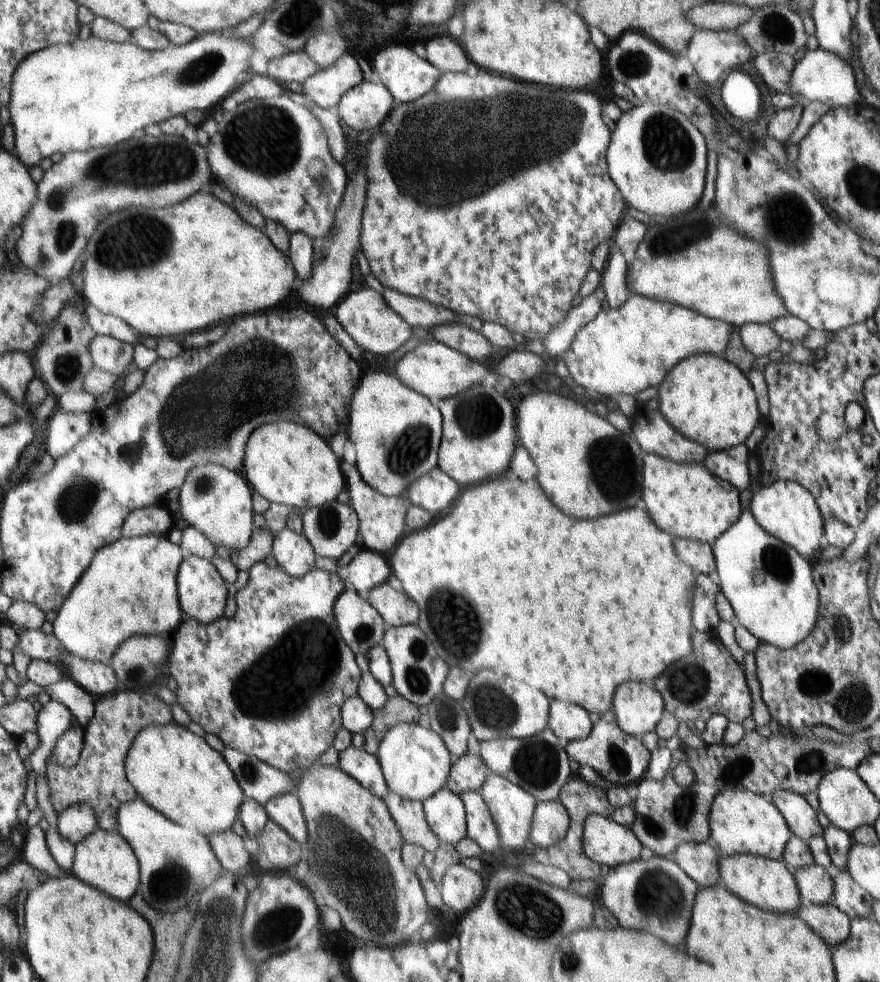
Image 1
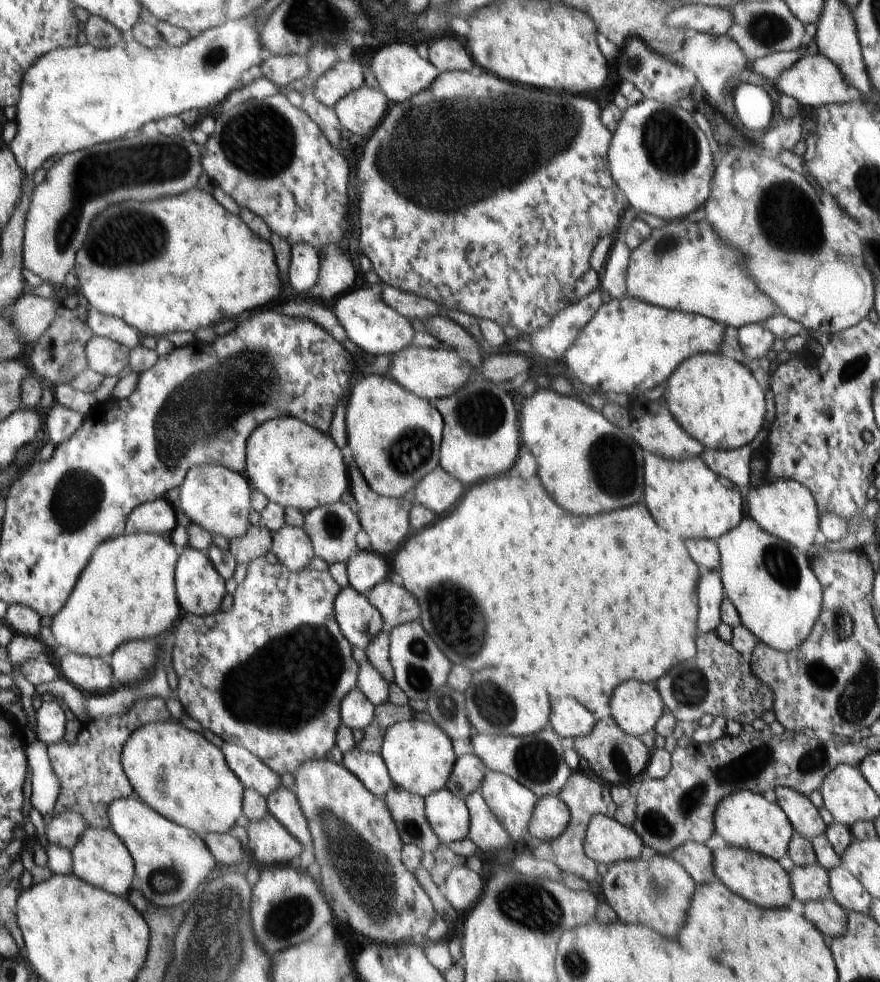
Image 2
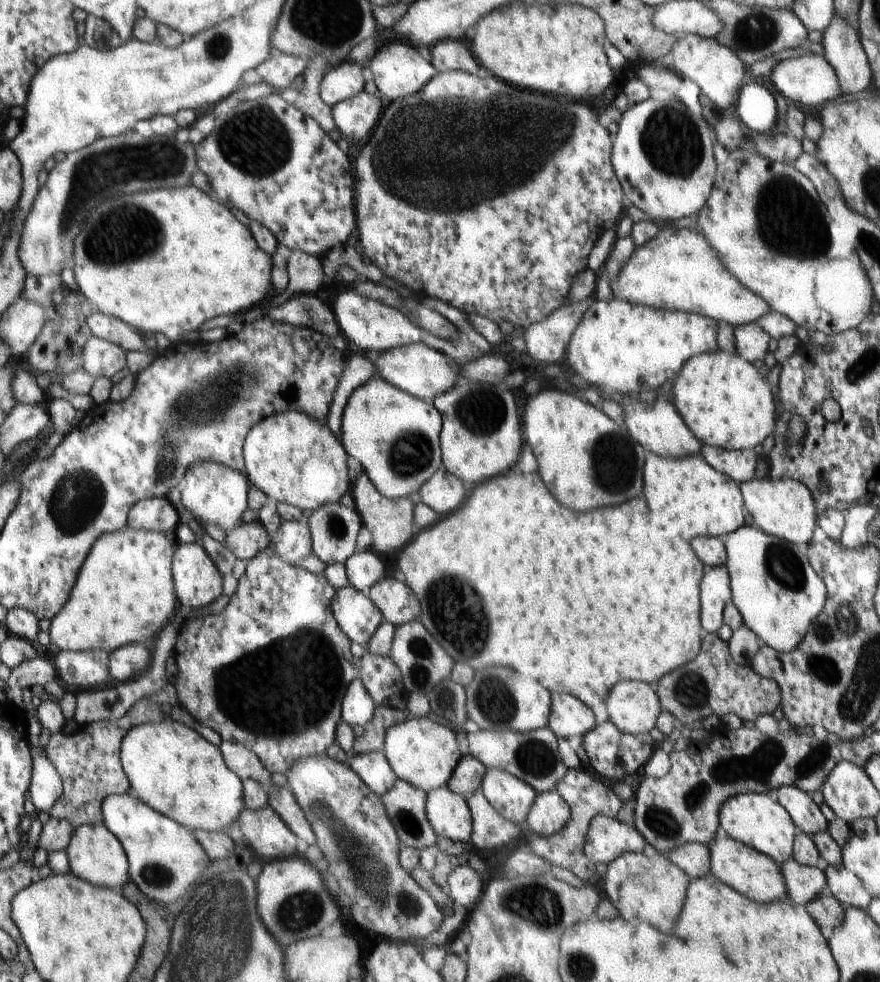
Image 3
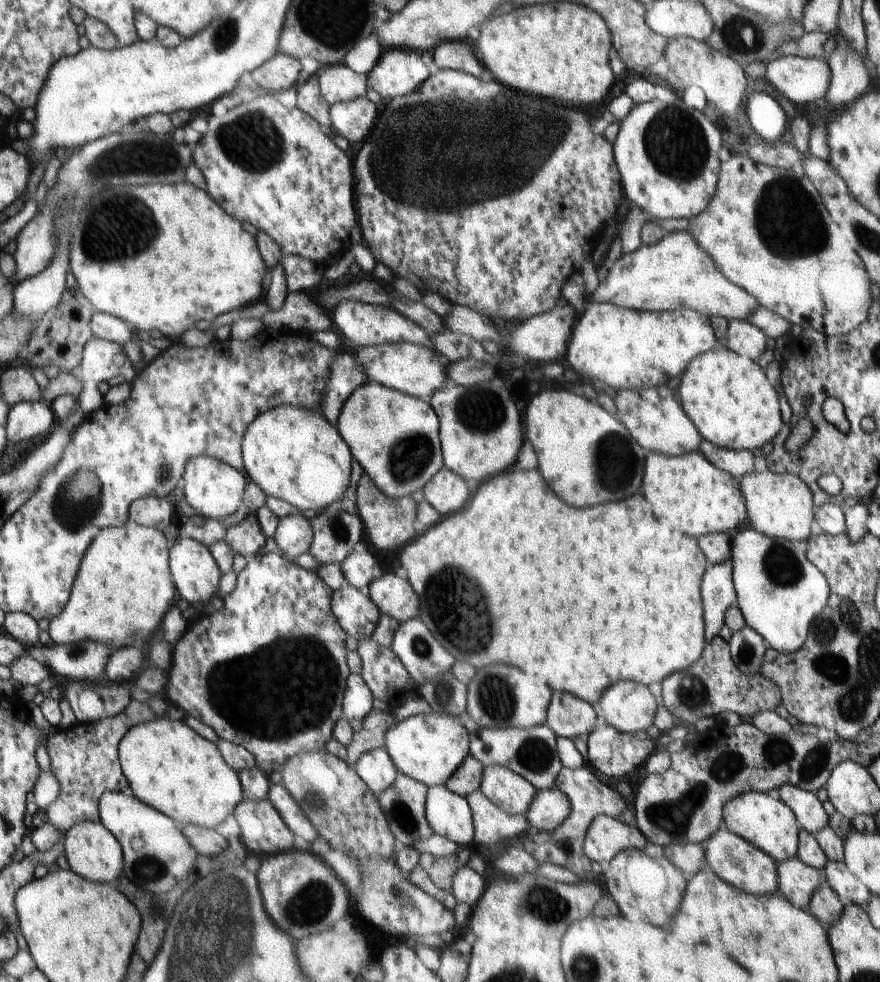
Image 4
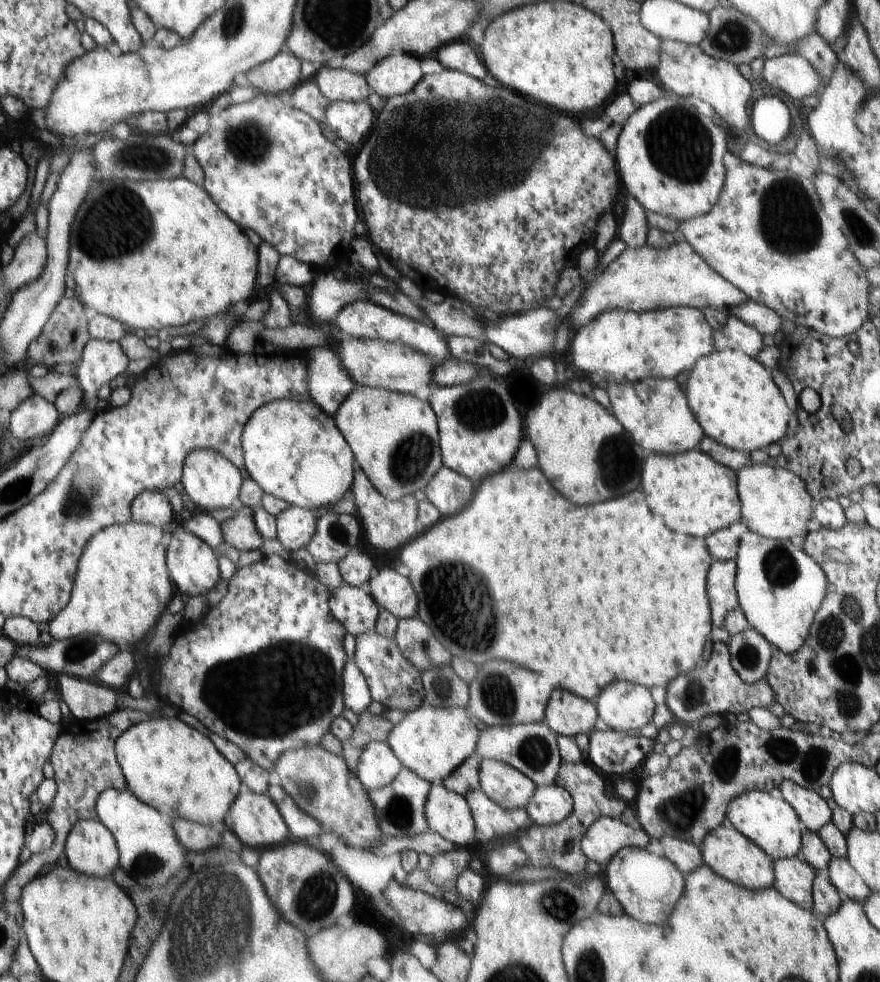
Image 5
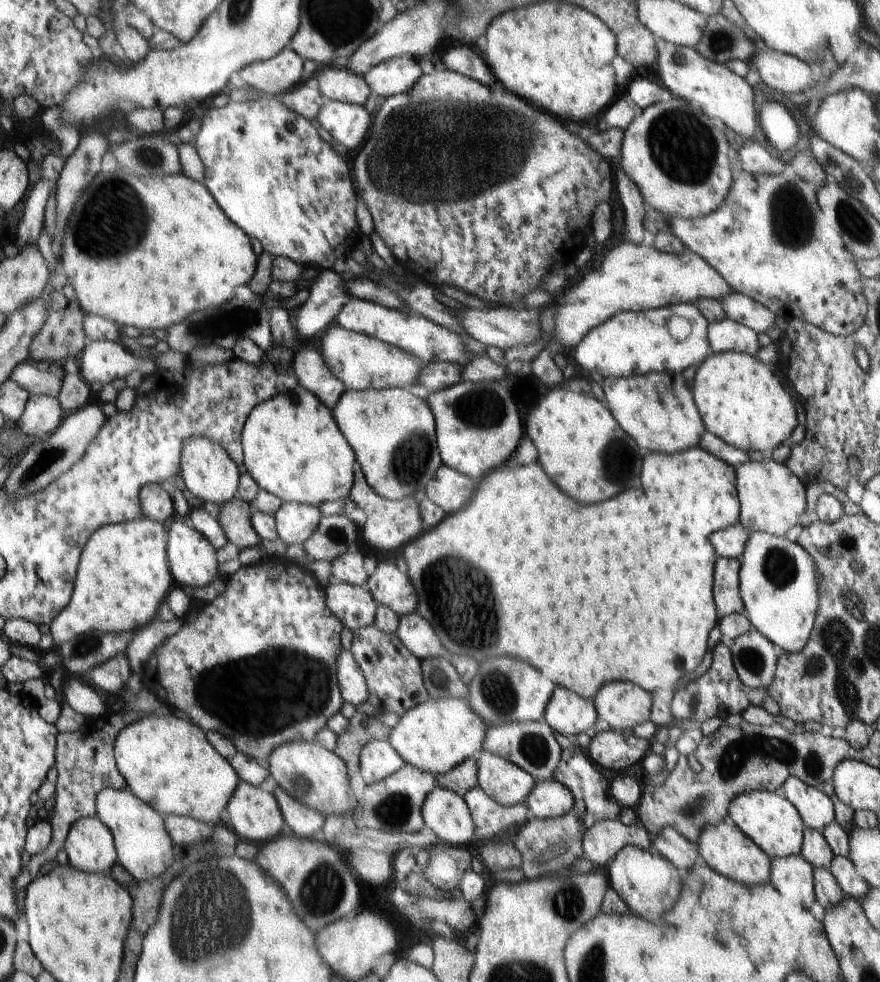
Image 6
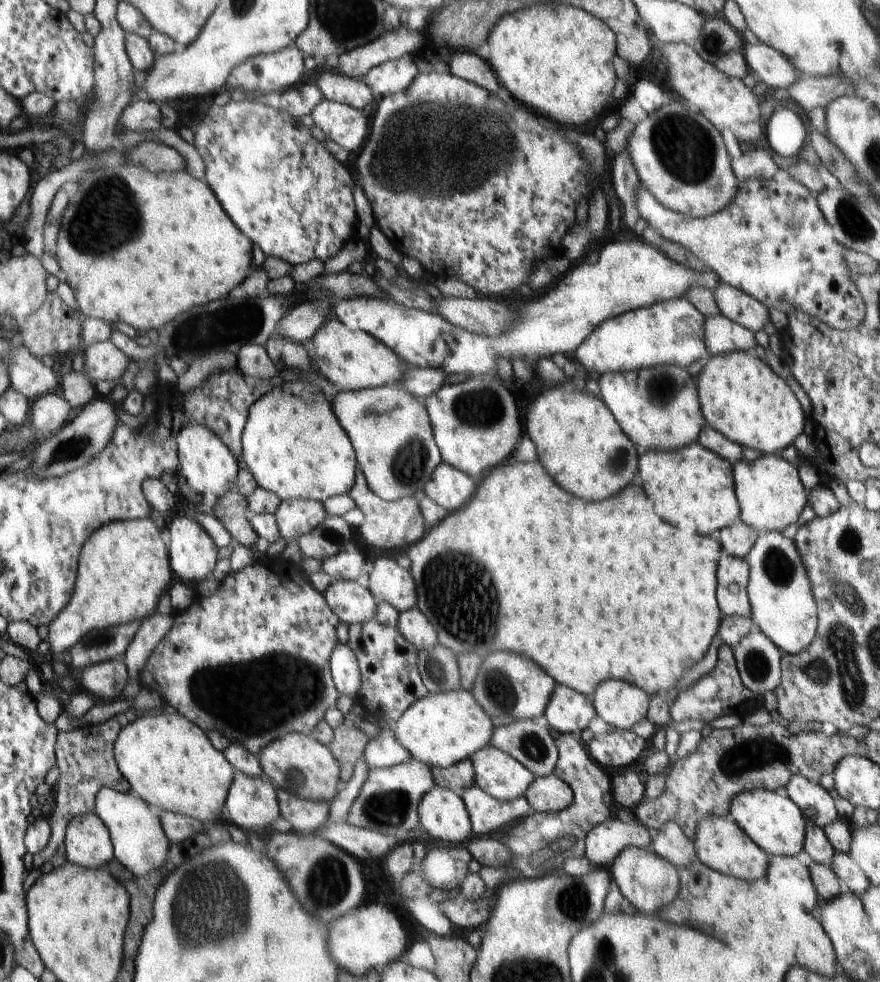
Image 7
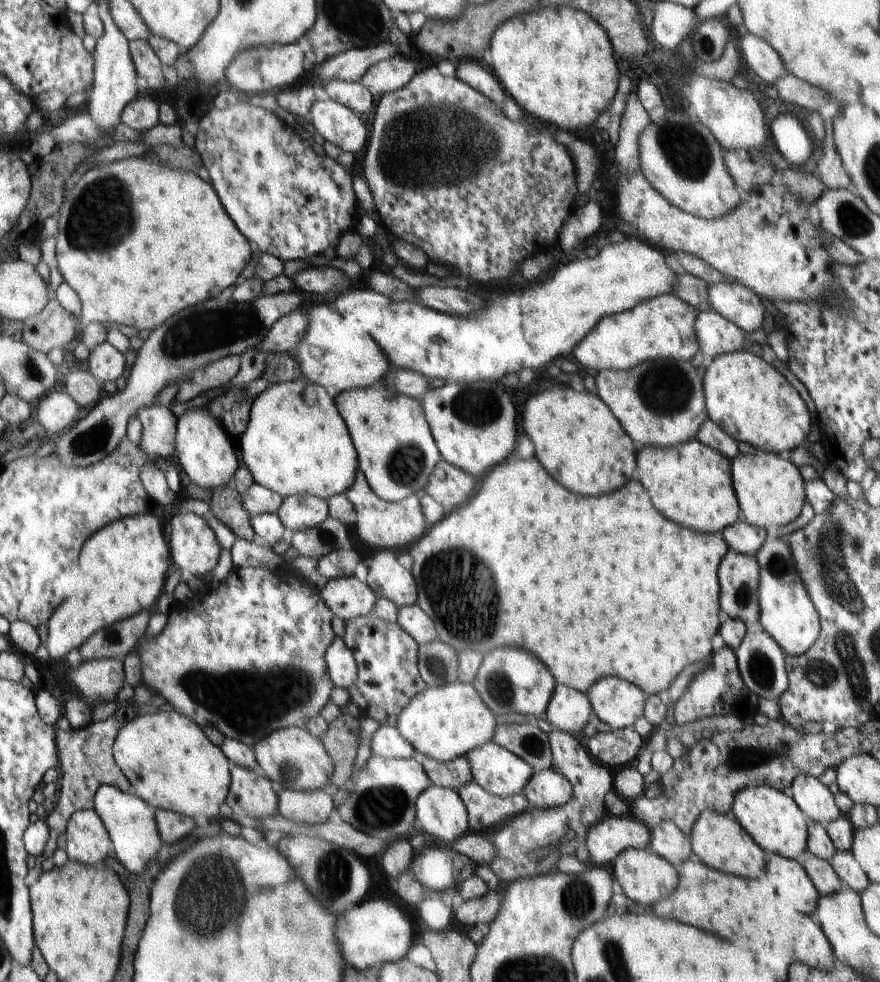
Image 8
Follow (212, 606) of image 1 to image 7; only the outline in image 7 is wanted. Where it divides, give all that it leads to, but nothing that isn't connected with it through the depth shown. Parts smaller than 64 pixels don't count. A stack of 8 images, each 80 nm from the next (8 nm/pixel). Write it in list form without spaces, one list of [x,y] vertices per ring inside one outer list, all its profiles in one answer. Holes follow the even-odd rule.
[[[180,510],[168,524],[169,560],[180,581],[198,582],[216,566],[216,544],[208,533]]]

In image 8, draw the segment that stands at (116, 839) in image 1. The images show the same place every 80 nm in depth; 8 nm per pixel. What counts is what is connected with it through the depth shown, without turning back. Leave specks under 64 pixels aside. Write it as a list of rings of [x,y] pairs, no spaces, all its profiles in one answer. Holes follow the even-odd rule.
[[[94,808],[73,812],[62,846],[70,861],[82,864],[98,866],[113,854],[109,831]]]

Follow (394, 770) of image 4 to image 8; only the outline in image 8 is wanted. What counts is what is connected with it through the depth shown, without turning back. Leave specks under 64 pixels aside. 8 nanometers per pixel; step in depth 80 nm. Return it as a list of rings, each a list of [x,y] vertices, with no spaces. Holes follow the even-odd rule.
[[[380,725],[370,737],[371,754],[385,759],[418,758],[413,745],[398,732],[395,726]]]

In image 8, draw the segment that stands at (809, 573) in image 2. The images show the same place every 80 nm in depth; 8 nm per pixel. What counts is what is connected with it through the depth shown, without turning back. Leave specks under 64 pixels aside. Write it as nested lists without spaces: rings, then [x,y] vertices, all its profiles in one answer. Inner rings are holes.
[[[769,533],[754,558],[759,564],[759,623],[786,655],[800,656],[814,644],[819,635],[820,623],[816,607],[796,568],[789,544],[782,537],[770,537]]]

